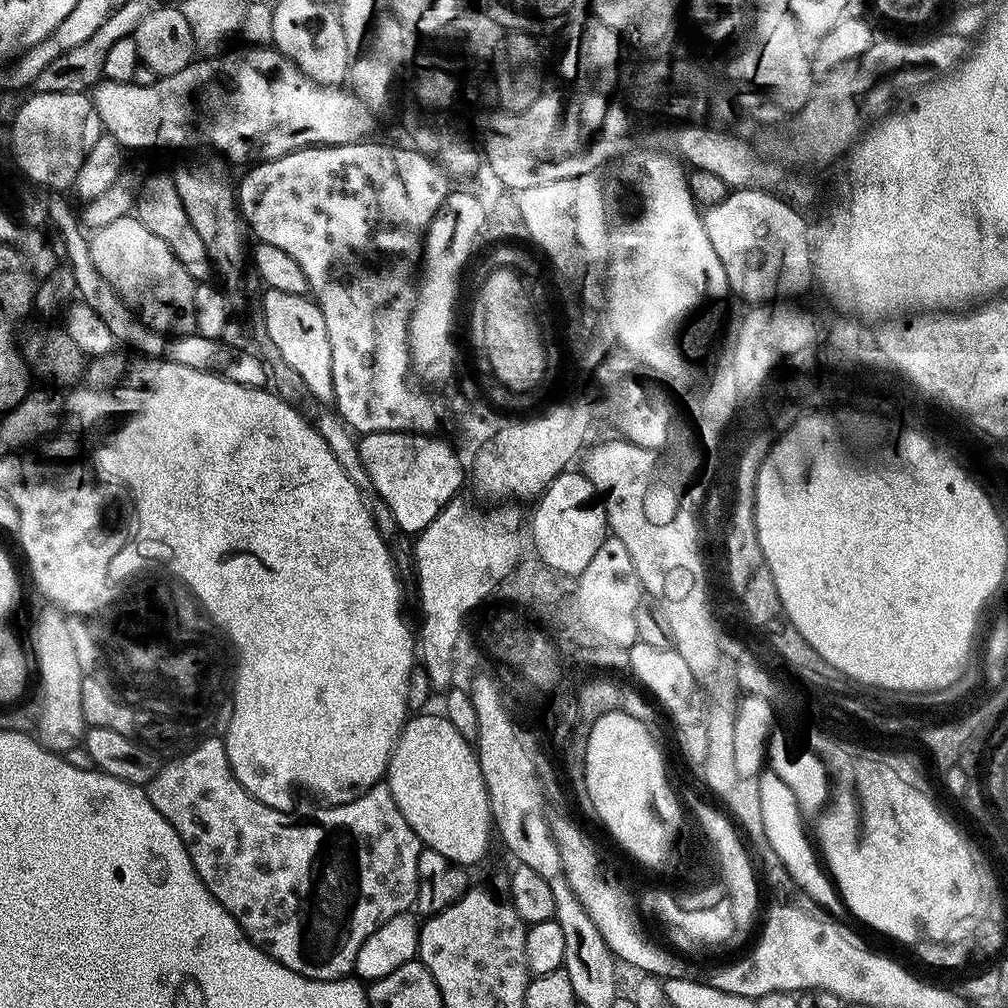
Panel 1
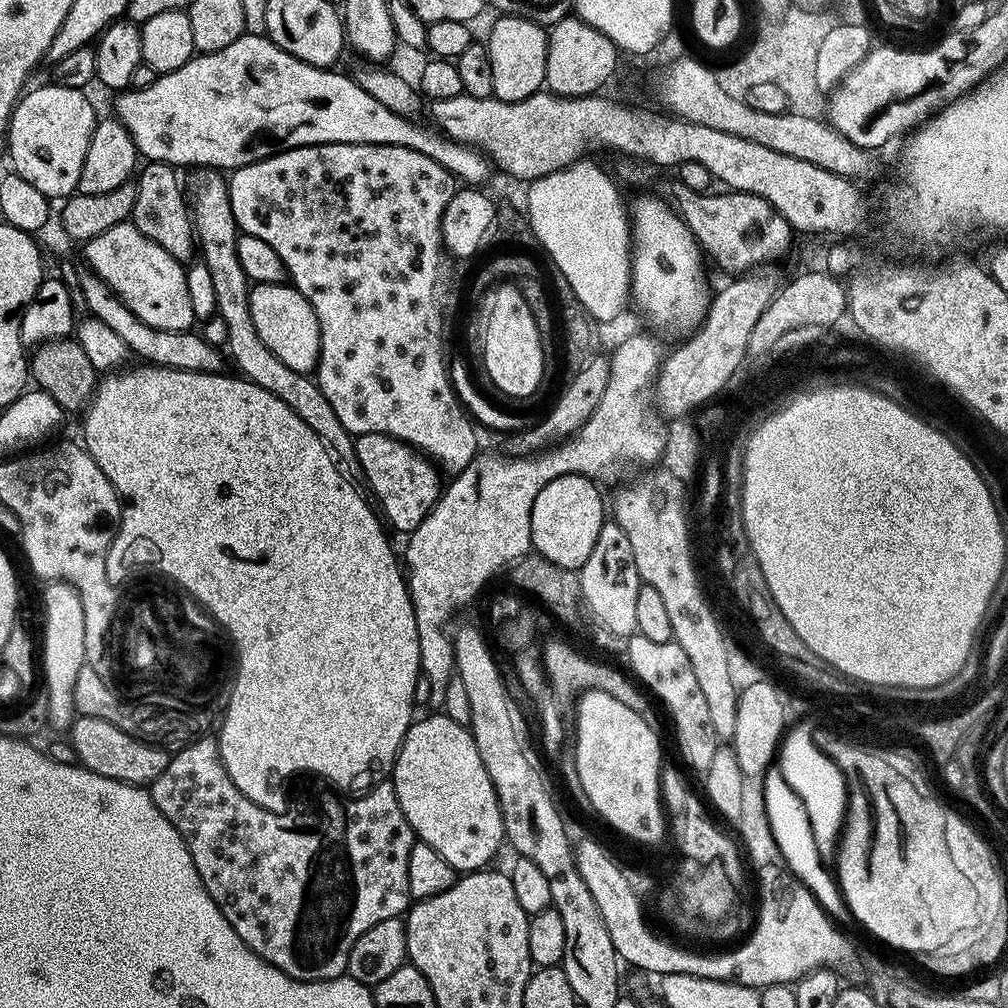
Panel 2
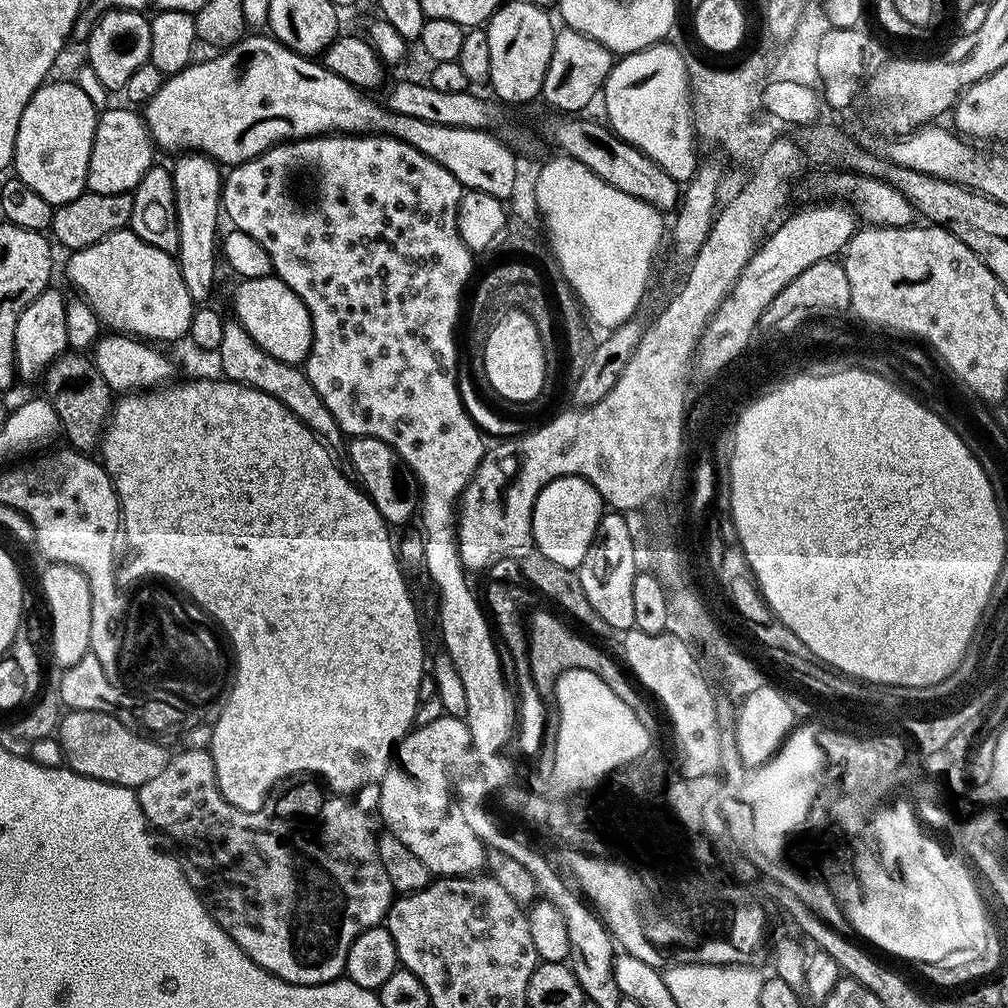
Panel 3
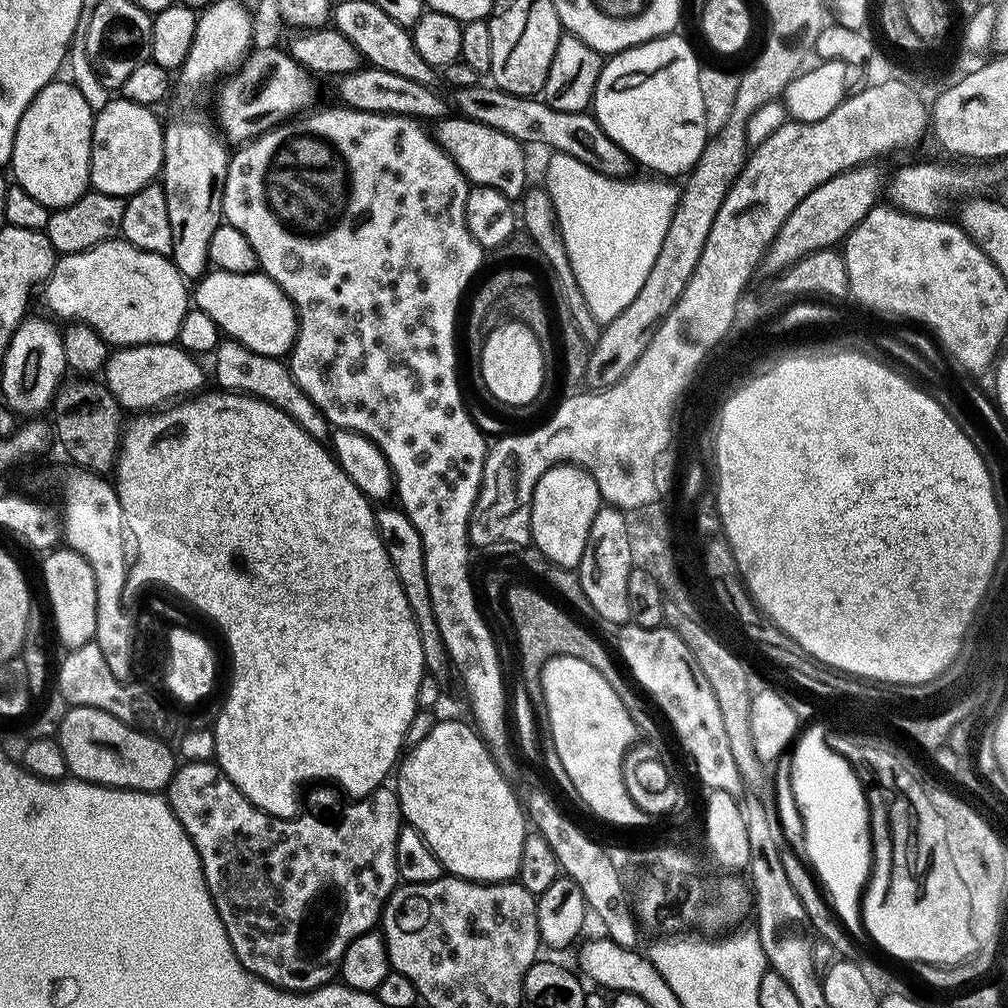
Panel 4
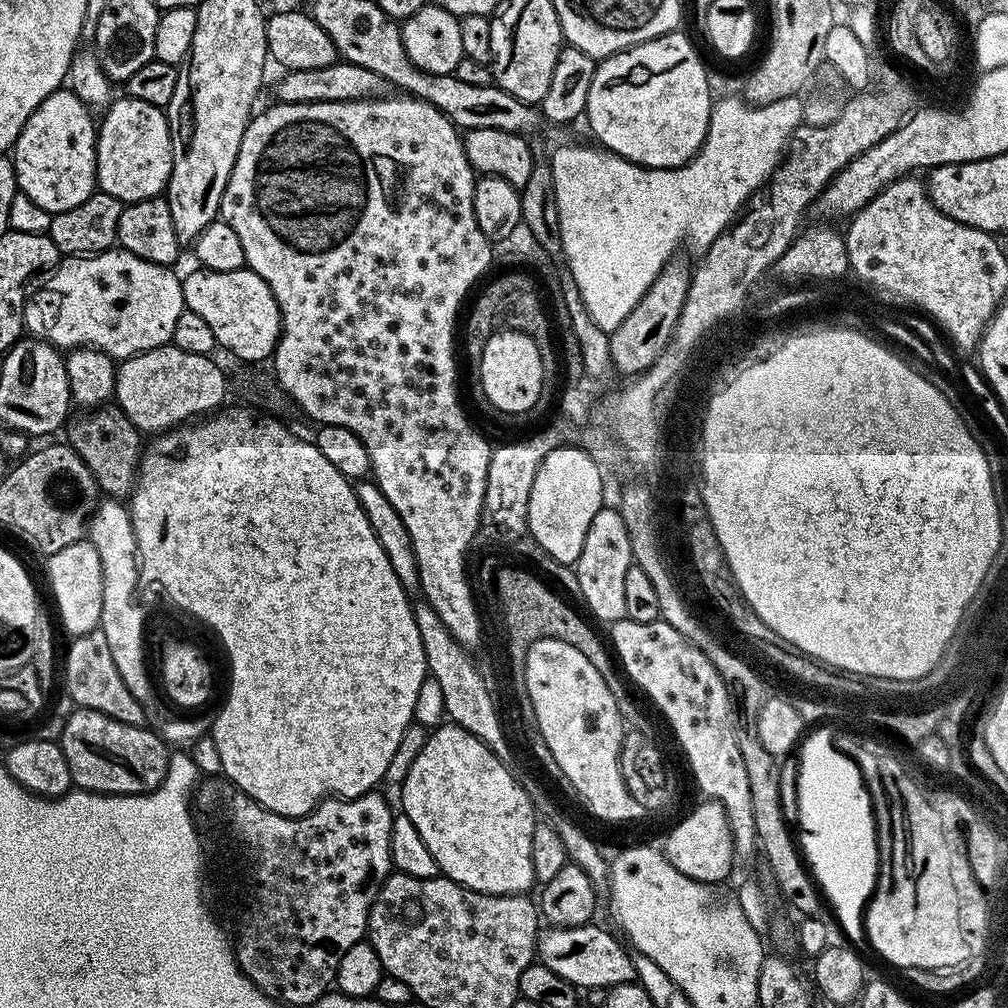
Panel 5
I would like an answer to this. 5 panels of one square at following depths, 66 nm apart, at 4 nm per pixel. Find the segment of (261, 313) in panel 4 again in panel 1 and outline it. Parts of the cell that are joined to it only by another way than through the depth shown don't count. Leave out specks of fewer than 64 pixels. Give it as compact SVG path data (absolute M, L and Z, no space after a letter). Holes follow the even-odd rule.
M268 288L261 299L265 316L267 343L280 351L284 364L308 387L310 395L328 406L334 401L334 386L330 370L330 334L326 334L326 318L315 300L307 295L285 294L283 290Z

